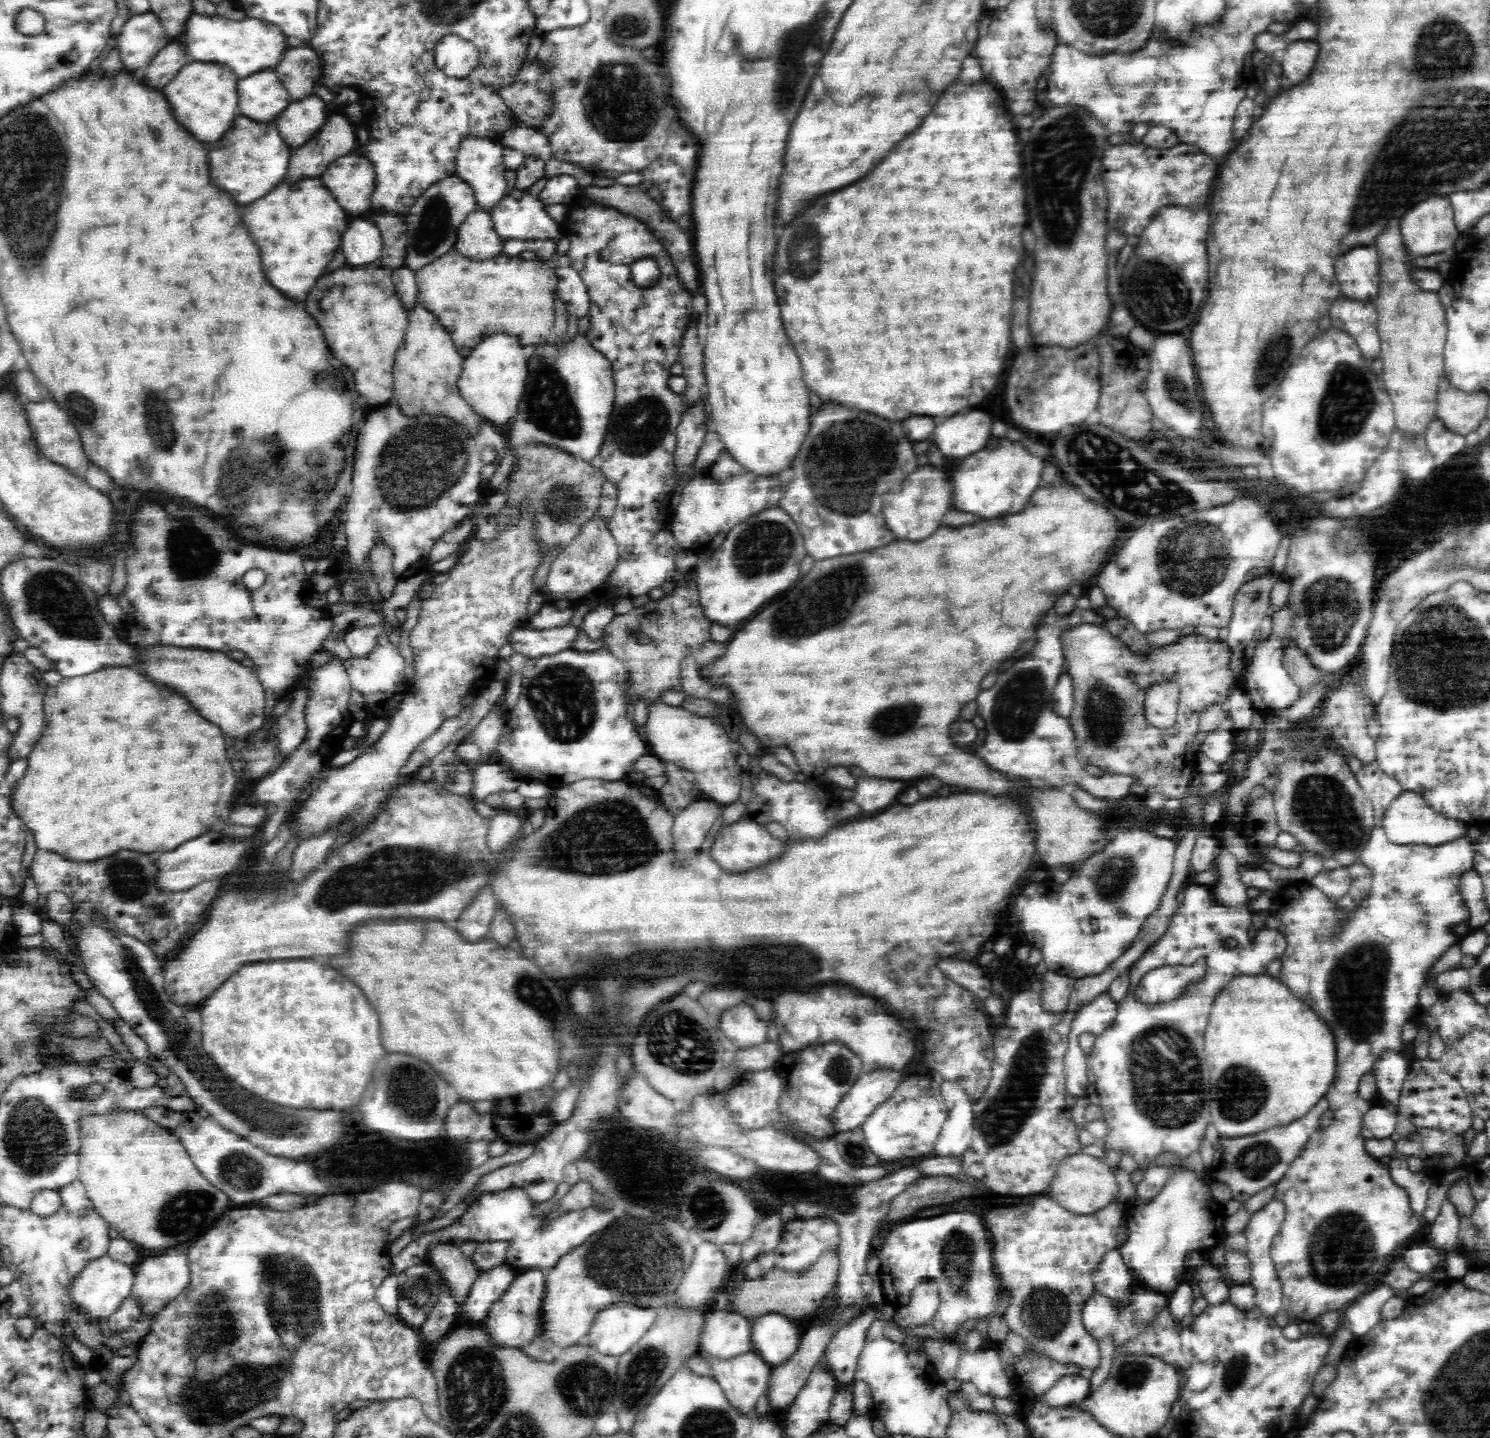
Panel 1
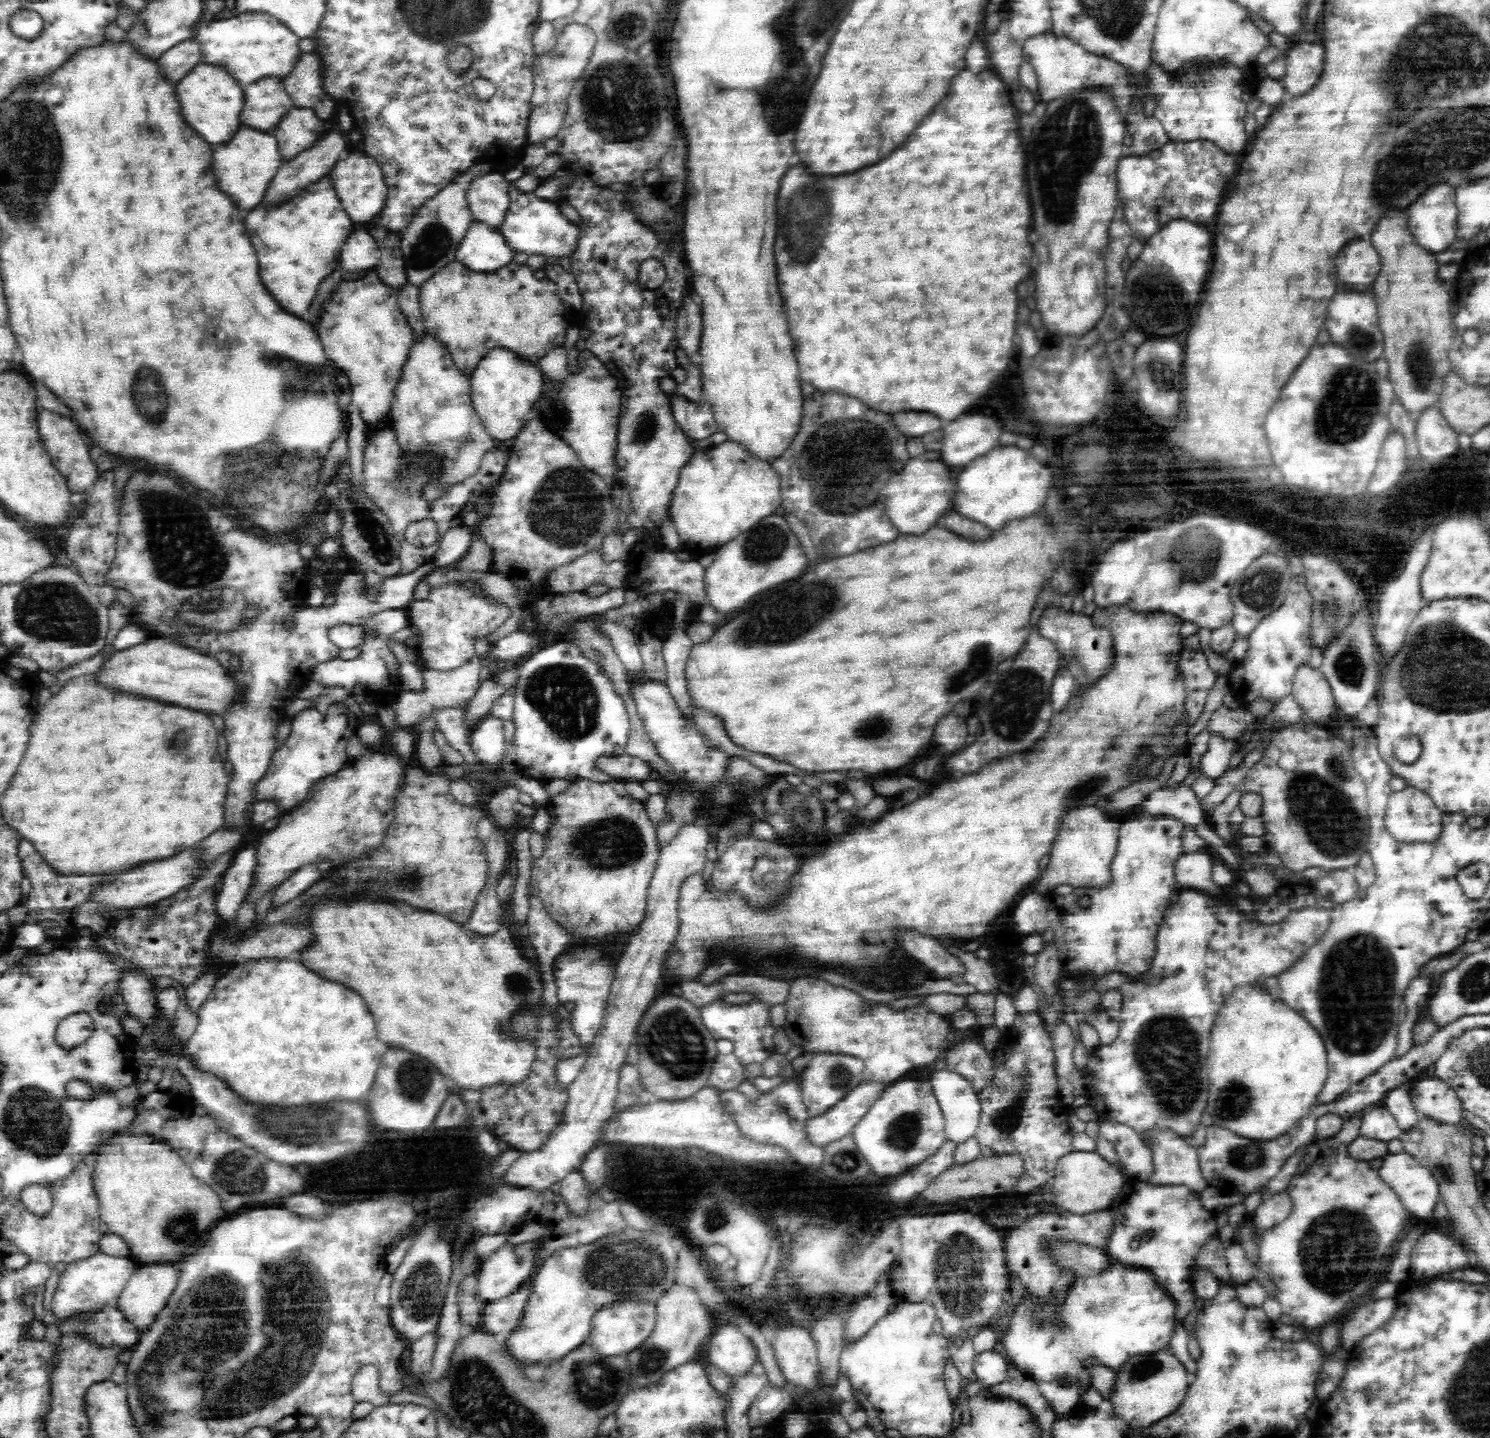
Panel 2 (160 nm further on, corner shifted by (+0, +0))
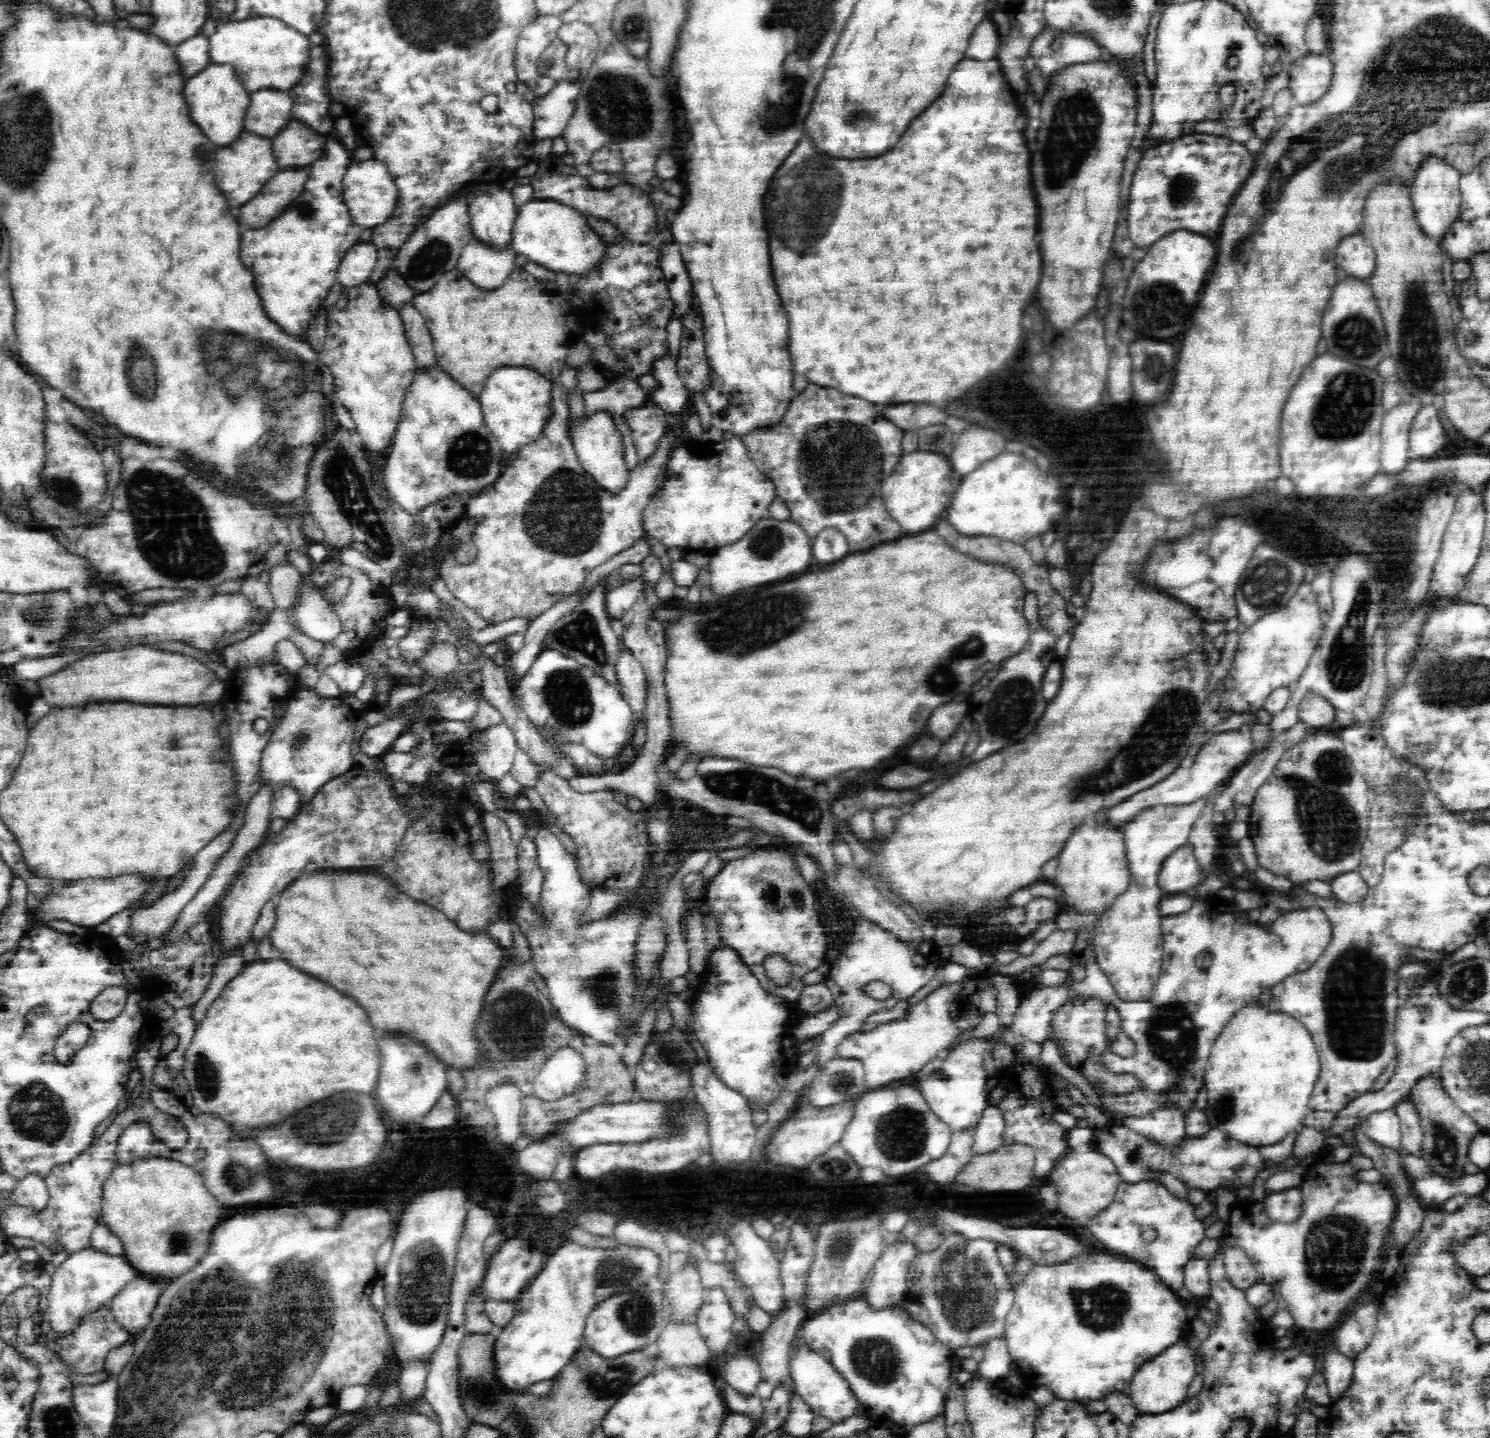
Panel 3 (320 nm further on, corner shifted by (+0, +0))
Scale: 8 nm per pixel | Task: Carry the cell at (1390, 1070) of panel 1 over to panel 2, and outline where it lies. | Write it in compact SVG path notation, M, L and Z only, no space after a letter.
M1401 1084L1390 1089L1381 1102L1381 1106L1386 1107L1396 1119L1400 1132L1415 1129L1420 1117L1415 1110L1410 1085Z

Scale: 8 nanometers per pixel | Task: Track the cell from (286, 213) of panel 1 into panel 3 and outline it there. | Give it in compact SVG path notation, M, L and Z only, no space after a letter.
M336 134L327 137L322 156L309 166L309 178L306 179L302 192L284 209L284 212L266 226L266 234L258 234L254 230L246 234L246 228L240 232L240 248L242 248L242 264L254 272L254 286L258 288L257 294L265 309L266 317L270 317L289 336L304 338L308 333L311 320L320 314L323 302L328 296L332 286L336 285L336 270L340 266L342 256L354 245L361 242L360 232L353 223L342 194L343 180L346 169L352 161L351 154L338 140Z

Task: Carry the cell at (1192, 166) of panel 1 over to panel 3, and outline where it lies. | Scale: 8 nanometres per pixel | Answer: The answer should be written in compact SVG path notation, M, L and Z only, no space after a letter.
M1190 134L1181 136L1174 142L1148 148L1139 160L1130 187L1126 218L1128 237L1136 248L1145 251L1157 240L1178 229L1214 238L1220 232L1234 192L1238 192L1238 188L1242 188L1242 180L1250 176L1250 168L1254 168L1254 158L1246 150L1245 143L1238 144L1215 134Z

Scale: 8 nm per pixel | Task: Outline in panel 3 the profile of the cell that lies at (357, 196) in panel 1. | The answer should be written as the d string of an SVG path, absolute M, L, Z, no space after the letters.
M352 160L346 169L344 180L344 200L354 224L370 229L382 226L391 219L398 202L398 187L394 184L390 171L378 160L358 162Z

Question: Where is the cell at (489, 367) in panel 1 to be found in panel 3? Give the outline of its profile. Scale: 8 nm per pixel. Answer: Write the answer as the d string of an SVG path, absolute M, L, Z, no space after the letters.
M504 366L494 370L490 378L487 377L478 399L485 425L506 456L512 456L523 445L539 439L547 419L551 416L552 387L552 381L534 372L534 369L521 366Z

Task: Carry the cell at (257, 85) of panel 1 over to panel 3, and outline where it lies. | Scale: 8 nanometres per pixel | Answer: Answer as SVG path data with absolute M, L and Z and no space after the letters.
M259 89L252 94L245 131L267 139L274 138L292 119L292 107L290 94L274 89Z

